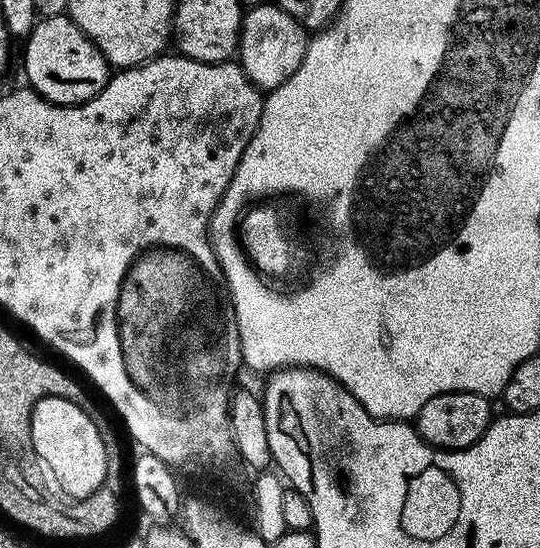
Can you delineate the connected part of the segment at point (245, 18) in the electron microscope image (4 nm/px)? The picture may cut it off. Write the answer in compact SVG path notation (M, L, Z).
M276 2L256 4L243 13L240 22L240 47L238 63L250 82L261 90L271 90L282 86L306 58L310 32L282 10Z

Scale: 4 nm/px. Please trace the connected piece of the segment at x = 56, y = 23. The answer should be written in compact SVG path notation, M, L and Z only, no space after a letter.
M65 14L54 18L43 18L40 25L28 36L28 45L24 48L24 72L27 83L31 84L44 99L51 104L71 106L84 104L90 98L94 98L108 84L110 65L108 59L96 49L96 43L77 26L72 17Z

